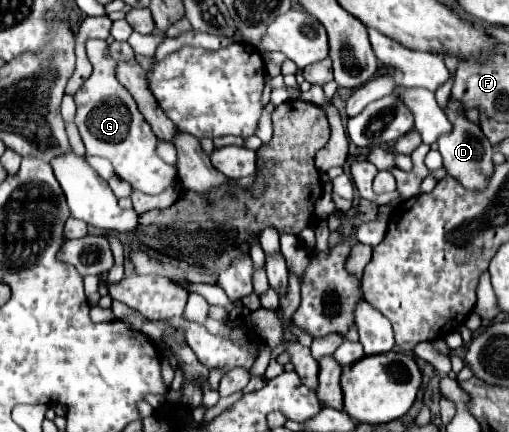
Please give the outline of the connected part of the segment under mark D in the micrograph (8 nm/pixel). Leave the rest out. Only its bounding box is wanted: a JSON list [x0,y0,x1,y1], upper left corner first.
[437,96,493,190]

